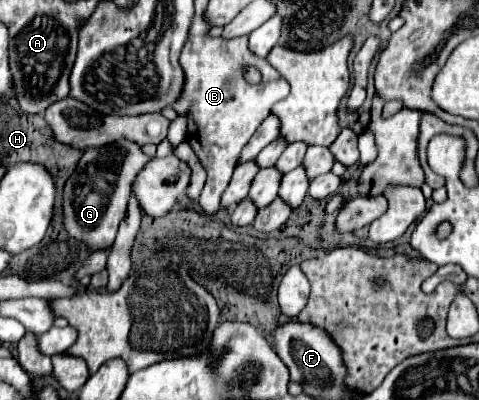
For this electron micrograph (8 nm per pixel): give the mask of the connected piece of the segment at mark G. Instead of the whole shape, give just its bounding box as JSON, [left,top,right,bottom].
[63,139,149,251]

